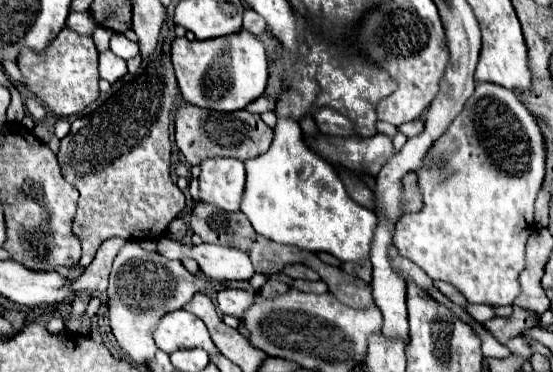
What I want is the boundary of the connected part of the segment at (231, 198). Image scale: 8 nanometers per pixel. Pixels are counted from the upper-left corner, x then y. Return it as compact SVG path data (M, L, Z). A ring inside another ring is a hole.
M209 158L201 162L201 200L225 212L237 212L245 194L245 166L235 158Z

